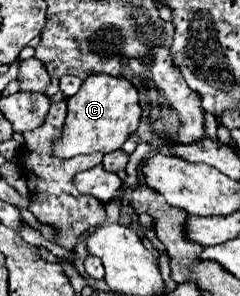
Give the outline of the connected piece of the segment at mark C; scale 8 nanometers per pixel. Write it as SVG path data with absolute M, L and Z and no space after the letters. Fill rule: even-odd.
M90 74L80 90L68 98L68 114L64 122L64 136L54 144L54 154L72 158L78 154L112 152L118 150L126 138L138 128L140 104L138 92L130 80L110 74Z

